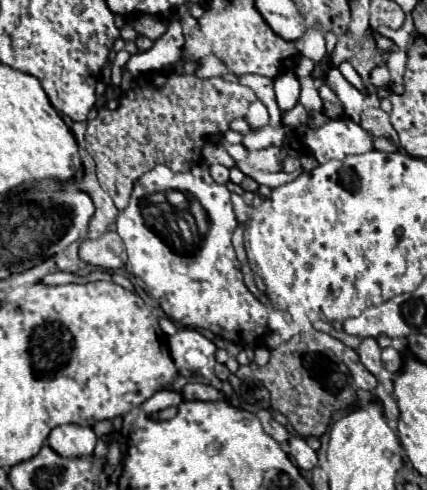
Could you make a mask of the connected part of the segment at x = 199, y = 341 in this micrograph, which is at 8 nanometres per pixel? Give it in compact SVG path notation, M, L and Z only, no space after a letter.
M178 328L176 334L170 338L170 356L174 358L174 362L176 362L178 366L182 366L184 354L186 354L188 350L200 350L200 352L208 358L210 366L216 364L216 360L214 360L216 346L214 346L210 340L206 340L202 334L194 332L194 330L190 330L190 328Z

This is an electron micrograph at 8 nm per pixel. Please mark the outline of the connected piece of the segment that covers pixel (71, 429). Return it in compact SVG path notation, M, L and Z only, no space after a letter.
M64 424L56 426L48 436L48 446L52 446L60 456L90 456L96 448L96 434L90 426Z

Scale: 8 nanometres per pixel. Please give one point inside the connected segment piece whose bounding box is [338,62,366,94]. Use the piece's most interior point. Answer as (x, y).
(348, 72)

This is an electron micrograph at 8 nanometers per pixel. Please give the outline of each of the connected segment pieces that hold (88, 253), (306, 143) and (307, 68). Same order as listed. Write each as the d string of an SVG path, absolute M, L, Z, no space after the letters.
M106 232L96 240L78 244L78 258L98 270L114 272L124 266L124 246L116 232Z
M350 118L326 120L326 124L306 130L298 140L320 164L372 150L372 134Z
M300 56L300 58L296 60L296 68L294 68L294 72L296 72L298 78L308 78L310 72L312 72L312 68L314 68L314 64L312 64L306 56Z

